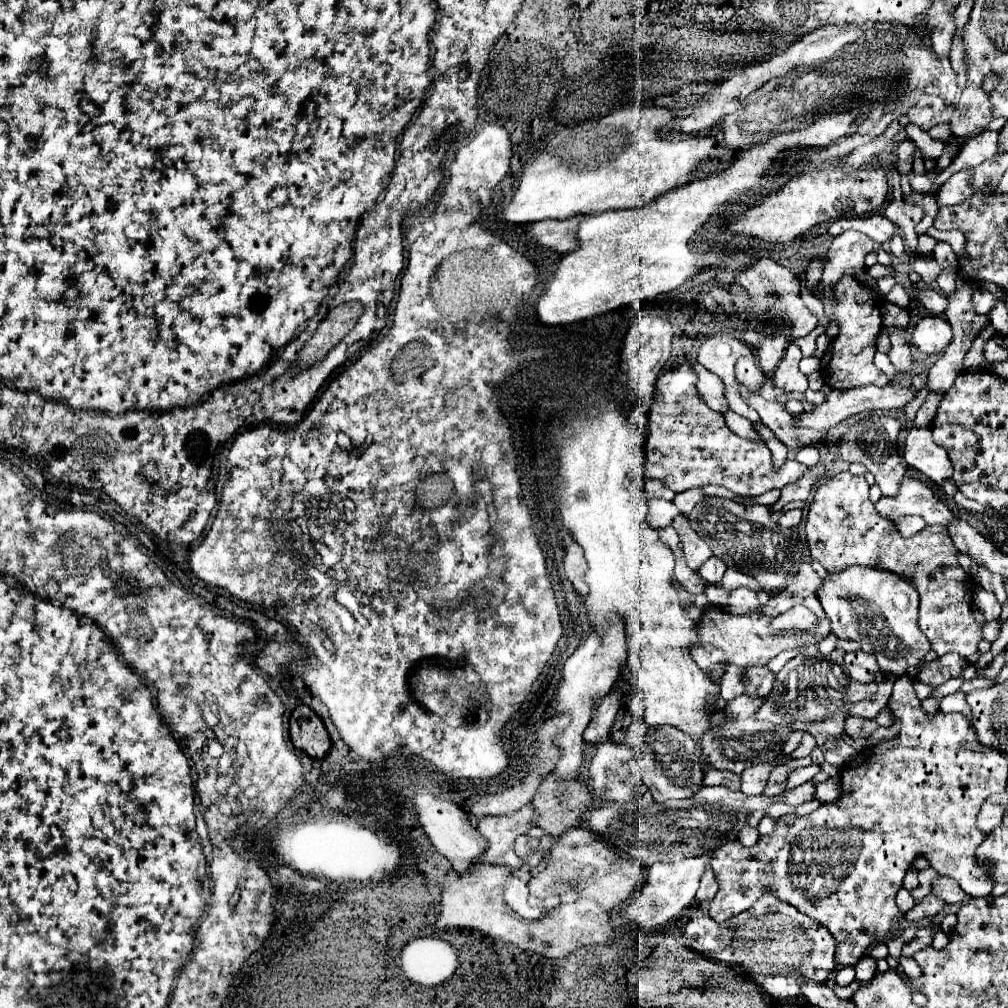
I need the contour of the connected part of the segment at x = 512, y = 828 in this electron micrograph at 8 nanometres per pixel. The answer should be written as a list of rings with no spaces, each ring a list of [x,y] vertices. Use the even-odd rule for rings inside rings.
[[[530,806],[520,808],[512,816],[484,816],[478,822],[478,832],[486,838],[488,848],[480,858],[480,864],[494,864],[494,866],[510,866],[522,868],[522,858],[514,854],[514,840],[530,828],[530,818],[534,810]]]

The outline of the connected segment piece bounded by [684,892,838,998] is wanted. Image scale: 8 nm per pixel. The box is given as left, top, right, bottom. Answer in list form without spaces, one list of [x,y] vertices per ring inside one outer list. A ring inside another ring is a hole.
[[[772,892],[764,893],[750,910],[732,916],[732,920],[726,920],[722,926],[714,924],[706,914],[696,914],[686,924],[684,936],[686,945],[700,952],[700,956],[732,964],[732,968],[744,968],[748,974],[762,974],[762,978],[766,978],[764,974],[772,974],[772,984],[764,984],[762,980],[762,986],[766,986],[774,998],[798,996],[796,980],[800,976],[824,984],[838,970],[834,960],[836,940],[832,940],[828,928],[798,912],[791,904],[779,903]],[[774,906],[780,906],[782,912],[772,914],[770,910]]]

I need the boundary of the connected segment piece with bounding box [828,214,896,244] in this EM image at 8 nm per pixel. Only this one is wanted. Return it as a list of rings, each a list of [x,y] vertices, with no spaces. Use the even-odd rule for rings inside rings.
[[[872,214],[872,216],[858,216],[858,218],[840,218],[840,220],[834,220],[828,228],[828,232],[832,236],[838,236],[846,230],[858,230],[858,232],[870,236],[872,240],[884,244],[896,232],[896,226],[886,216]]]

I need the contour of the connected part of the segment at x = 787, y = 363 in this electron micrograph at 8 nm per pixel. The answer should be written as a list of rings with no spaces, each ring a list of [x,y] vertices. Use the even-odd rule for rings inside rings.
[[[796,344],[789,345],[786,348],[785,355],[779,365],[776,367],[774,374],[774,386],[786,392],[800,392],[804,394],[808,388],[806,376],[798,370],[798,362],[802,358],[802,352]]]

